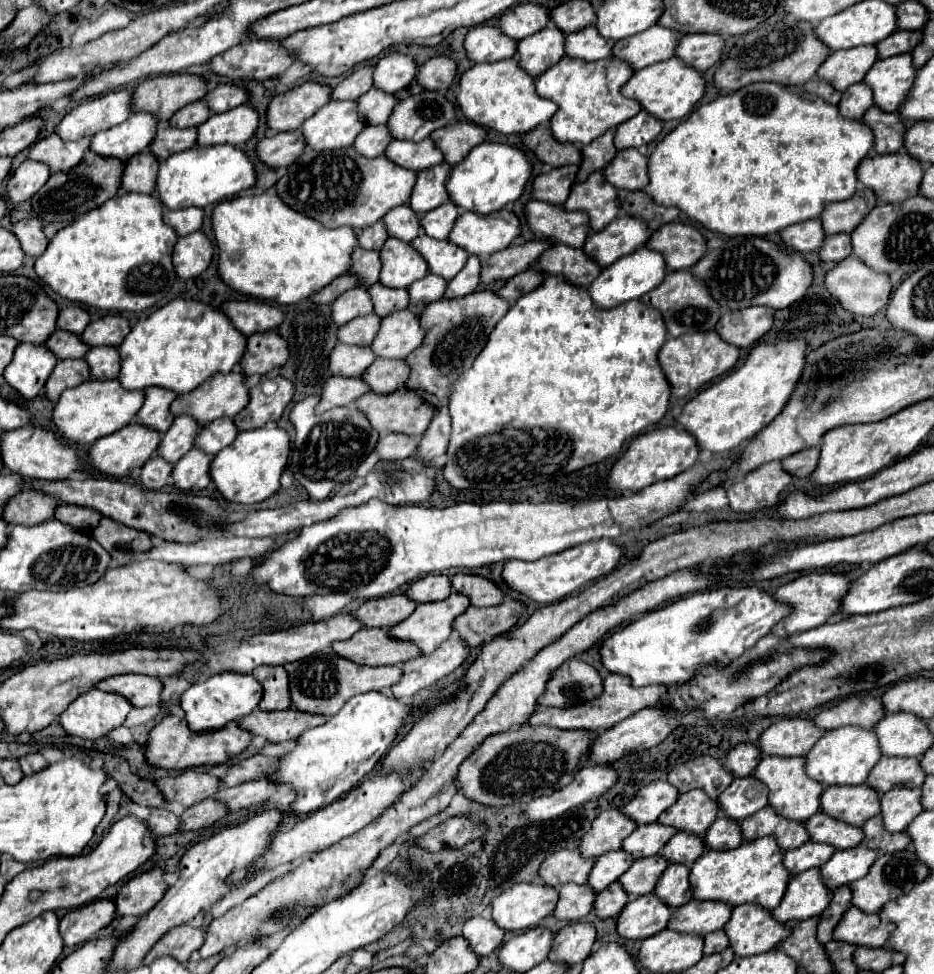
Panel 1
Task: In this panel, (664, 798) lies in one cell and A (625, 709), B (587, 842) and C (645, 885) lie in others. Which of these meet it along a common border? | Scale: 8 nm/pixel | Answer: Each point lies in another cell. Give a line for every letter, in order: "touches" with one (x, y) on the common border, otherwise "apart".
A: apart
B: touches (628, 817)
C: apart

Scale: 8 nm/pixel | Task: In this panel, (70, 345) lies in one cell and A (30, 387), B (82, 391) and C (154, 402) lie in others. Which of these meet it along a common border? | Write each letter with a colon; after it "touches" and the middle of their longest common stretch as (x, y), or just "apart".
A: touches (51, 352)
B: apart
C: apart

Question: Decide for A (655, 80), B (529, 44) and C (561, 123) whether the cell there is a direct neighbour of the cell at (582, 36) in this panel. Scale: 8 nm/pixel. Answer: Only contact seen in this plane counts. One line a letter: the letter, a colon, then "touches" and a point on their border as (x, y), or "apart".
A: apart
B: touches (564, 45)
C: touches (585, 60)

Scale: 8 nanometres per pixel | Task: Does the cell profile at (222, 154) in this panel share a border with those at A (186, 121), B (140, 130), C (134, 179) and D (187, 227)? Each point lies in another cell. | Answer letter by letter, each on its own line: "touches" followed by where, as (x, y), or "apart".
A: apart
B: apart
C: touches (156, 177)
D: touches (183, 208)

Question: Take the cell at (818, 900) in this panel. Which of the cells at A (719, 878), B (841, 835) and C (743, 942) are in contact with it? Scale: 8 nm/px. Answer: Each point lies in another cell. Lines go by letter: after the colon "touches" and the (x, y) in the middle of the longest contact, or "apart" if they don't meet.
A: touches (782, 895)
B: apart
C: touches (776, 919)

